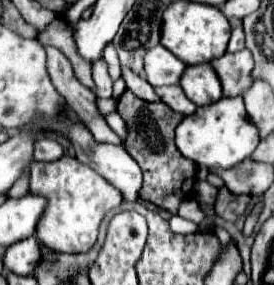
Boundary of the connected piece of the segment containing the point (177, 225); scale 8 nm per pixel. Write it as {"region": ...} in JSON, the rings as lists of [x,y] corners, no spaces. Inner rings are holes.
{"region":[[[175,215],[175,217],[169,219],[169,229],[173,233],[179,233],[179,235],[189,235],[189,233],[197,231],[197,225],[187,221],[187,219],[183,219],[183,217],[179,217],[179,215]]]}

